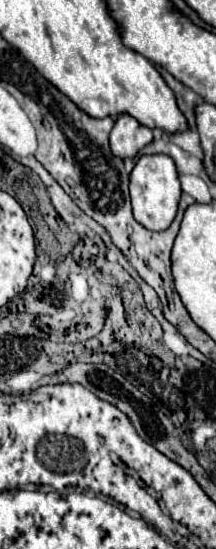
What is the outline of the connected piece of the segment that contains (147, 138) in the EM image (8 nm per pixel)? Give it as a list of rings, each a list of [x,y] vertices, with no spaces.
[[[127,113],[119,115],[111,129],[111,151],[121,159],[135,157],[139,149],[143,149],[151,141],[153,141],[153,131]]]

